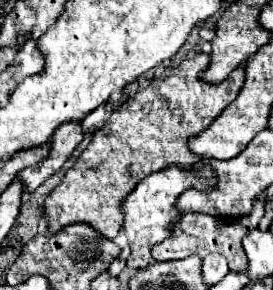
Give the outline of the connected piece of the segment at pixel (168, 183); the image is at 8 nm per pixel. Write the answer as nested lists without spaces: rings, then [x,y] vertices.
[[[170,165],[162,171],[156,171],[154,175],[148,175],[144,181],[136,185],[136,189],[130,193],[130,197],[126,197],[122,205],[124,231],[128,235],[128,245],[132,249],[128,267],[146,269],[150,265],[152,245],[164,241],[170,235],[172,225],[182,217],[182,213],[174,209],[174,201],[186,189],[206,189],[206,185],[214,185],[214,169],[194,169],[194,167],[180,167],[180,165]]]

